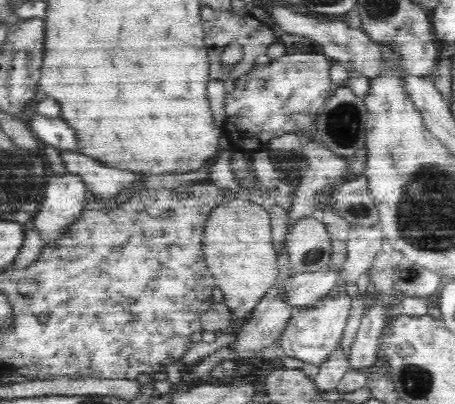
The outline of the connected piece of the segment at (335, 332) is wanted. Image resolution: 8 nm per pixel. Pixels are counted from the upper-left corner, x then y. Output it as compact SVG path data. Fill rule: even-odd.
M344 269L339 270L333 287L323 297L316 300L311 306L291 309L289 319L277 337L276 343L280 355L296 357L303 362L317 366L319 361L325 361L325 357L333 349L331 345L339 343L339 339L342 339L343 329L350 314L353 299L349 294L348 284L346 271Z

